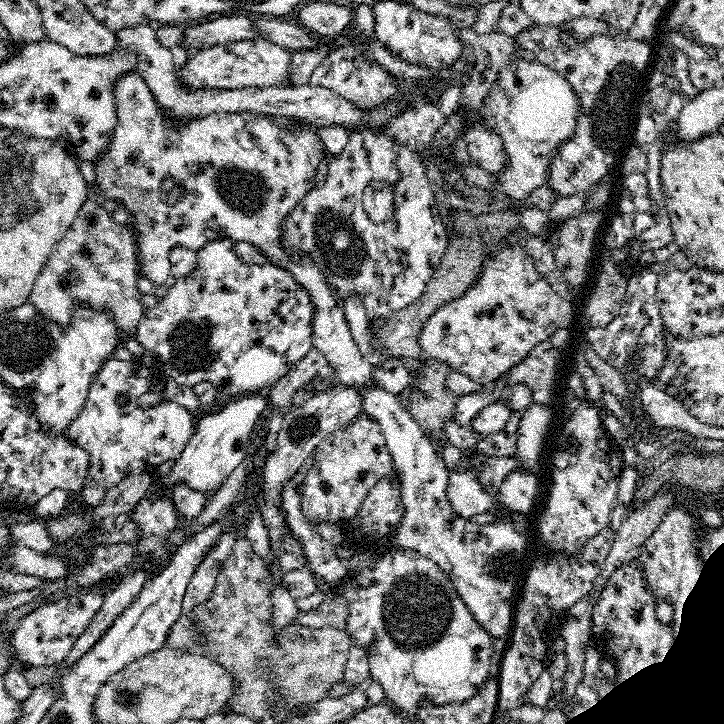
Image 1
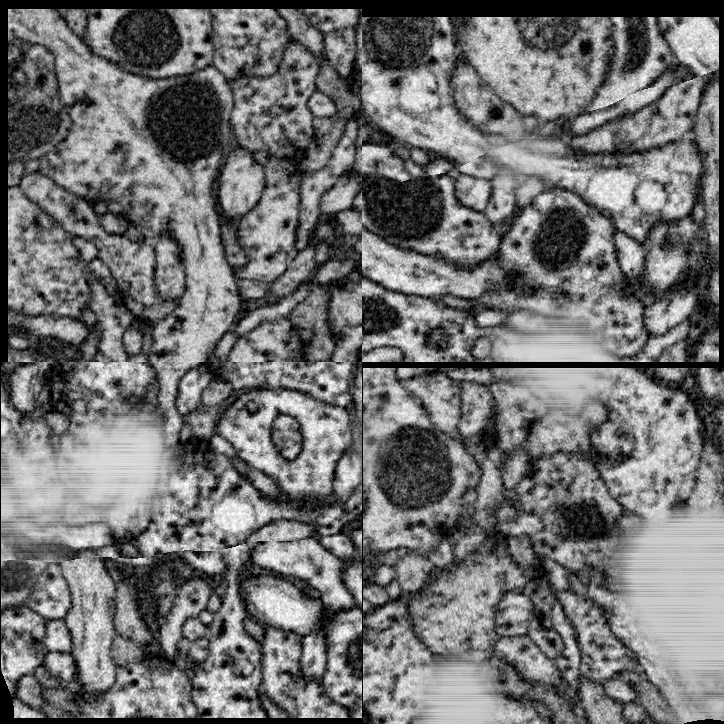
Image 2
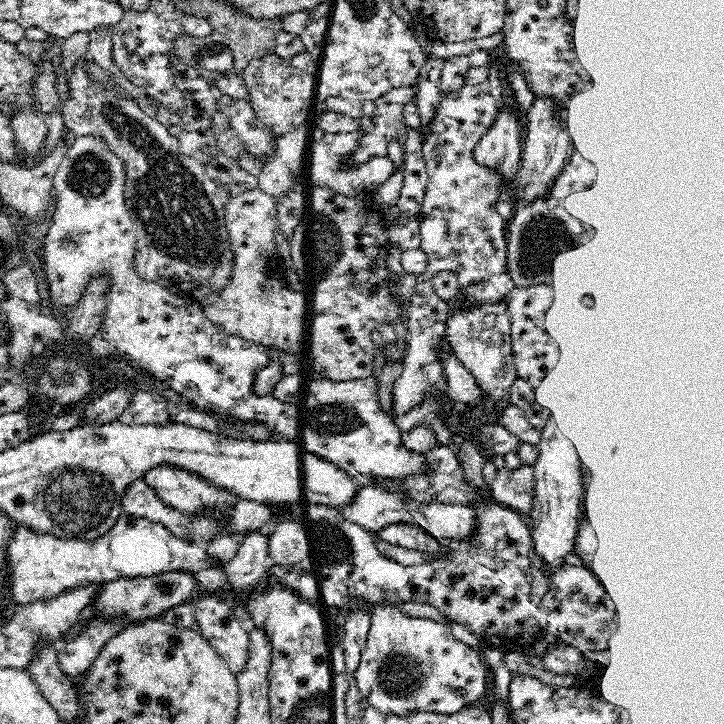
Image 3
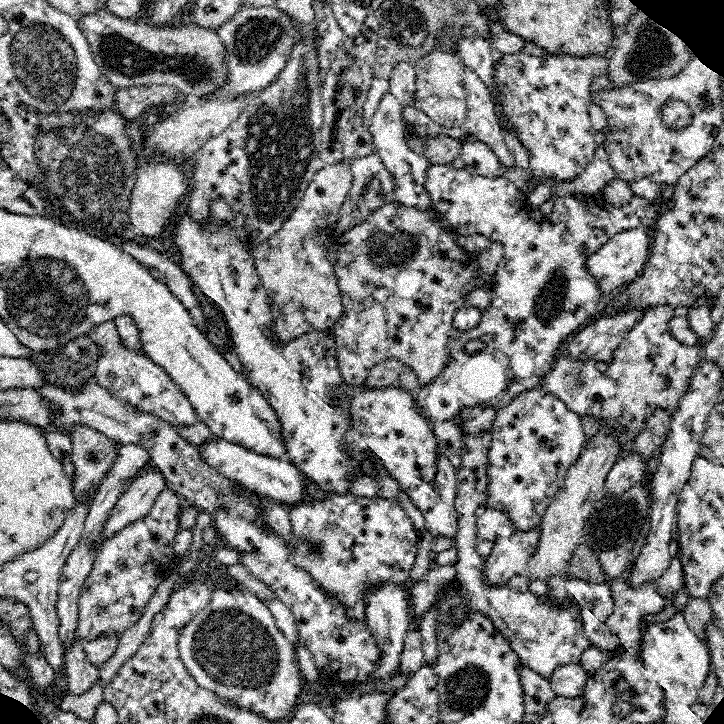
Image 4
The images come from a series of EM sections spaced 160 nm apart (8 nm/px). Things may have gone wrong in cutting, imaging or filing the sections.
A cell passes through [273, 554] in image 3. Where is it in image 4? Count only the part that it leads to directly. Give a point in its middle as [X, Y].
[280, 480]

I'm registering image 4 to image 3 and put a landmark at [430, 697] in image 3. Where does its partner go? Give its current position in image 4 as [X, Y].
[237, 679]

